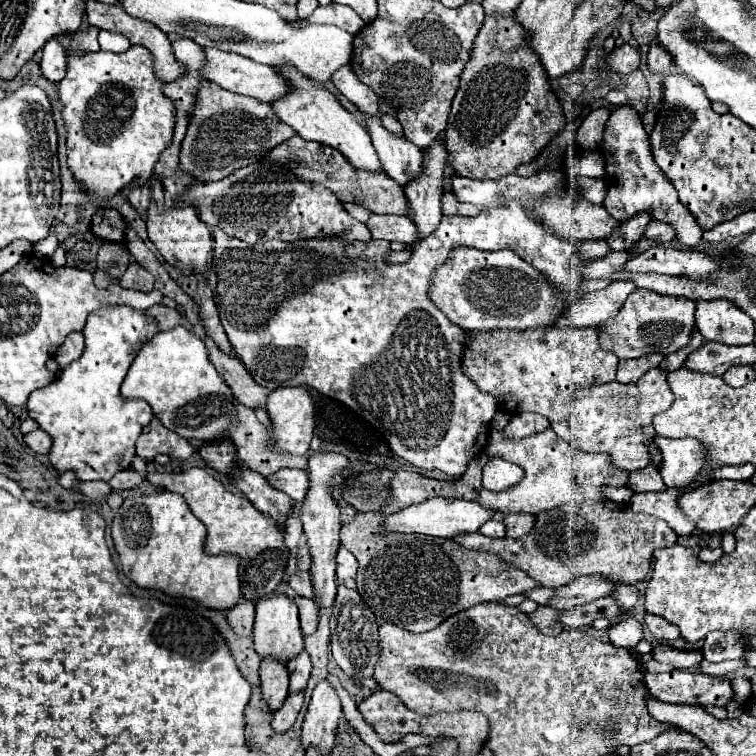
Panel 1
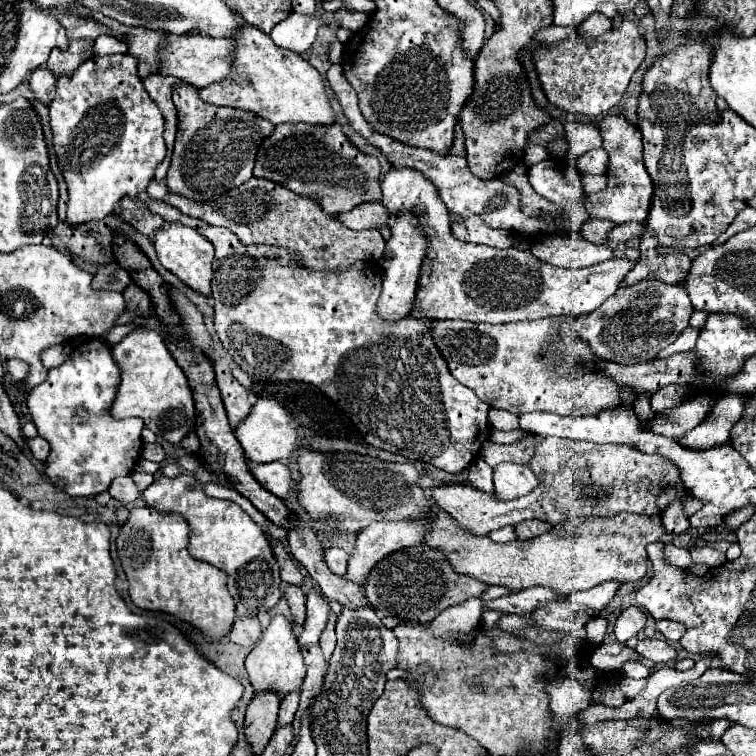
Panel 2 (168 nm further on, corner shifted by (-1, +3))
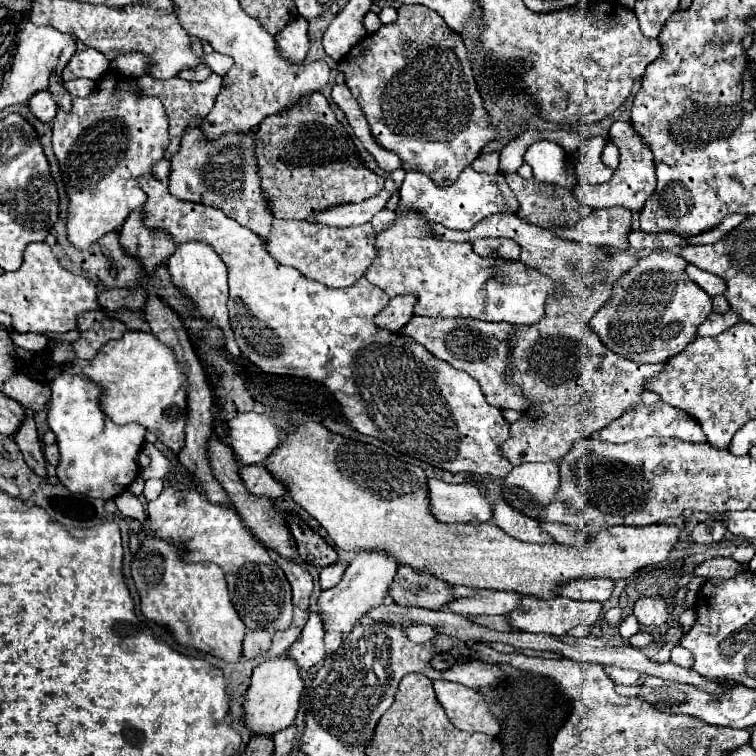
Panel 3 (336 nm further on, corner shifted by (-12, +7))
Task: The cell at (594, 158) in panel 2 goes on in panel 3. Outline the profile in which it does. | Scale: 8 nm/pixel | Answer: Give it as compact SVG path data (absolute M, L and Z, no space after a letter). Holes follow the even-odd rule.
M606 142L604 150L602 150L602 162L612 170L618 166L618 148L612 142Z

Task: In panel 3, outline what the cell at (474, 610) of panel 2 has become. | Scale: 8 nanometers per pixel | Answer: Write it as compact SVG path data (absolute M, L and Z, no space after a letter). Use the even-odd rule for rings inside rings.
M418 624L418 626L408 626L408 628L402 628L404 634L408 636L408 640L412 640L414 644L424 644L432 638L432 626L424 626L424 624Z

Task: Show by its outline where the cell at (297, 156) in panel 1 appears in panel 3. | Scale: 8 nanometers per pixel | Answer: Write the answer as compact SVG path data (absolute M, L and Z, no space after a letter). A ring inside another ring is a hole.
M314 92L308 98L302 98L300 104L292 104L284 112L276 116L268 116L268 120L260 122L254 132L254 158L258 164L258 176L262 192L270 204L270 212L274 218L292 218L292 220L310 220L322 208L330 208L336 204L364 202L376 196L384 188L384 178L370 172L364 162L354 152L354 144L342 124L336 120L328 100Z

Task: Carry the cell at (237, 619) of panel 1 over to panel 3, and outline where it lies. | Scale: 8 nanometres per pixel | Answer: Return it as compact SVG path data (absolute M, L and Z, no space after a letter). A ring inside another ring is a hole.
M260 630L260 632L246 632L244 638L244 658L258 658L270 650L270 632Z

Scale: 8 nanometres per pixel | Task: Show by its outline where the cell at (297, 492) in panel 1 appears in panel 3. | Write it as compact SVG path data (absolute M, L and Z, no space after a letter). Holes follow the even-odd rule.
M252 464L252 466L240 466L240 478L248 492L252 496L266 496L268 500L276 500L282 494L286 494L286 488L280 486L278 480L272 478L272 474L266 470L262 464Z

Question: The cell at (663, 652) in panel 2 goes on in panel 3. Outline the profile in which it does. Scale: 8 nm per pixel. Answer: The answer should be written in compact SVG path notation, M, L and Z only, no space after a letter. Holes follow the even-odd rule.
M638 632L638 634L634 634L628 642L630 642L630 646L634 646L634 648L644 648L644 646L654 644L654 642L656 642L656 636L652 636L652 634L648 634L648 632Z

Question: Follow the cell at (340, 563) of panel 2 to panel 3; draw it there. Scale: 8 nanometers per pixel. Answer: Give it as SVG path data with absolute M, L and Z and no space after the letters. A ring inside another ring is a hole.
M336 562L336 564L332 564L332 568L322 568L320 570L320 588L322 590L334 588L340 582L340 576L344 574L344 568L346 568L344 562Z

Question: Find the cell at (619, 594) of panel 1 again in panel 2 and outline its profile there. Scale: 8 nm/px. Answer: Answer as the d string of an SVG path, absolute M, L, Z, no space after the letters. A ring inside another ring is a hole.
M605 582L605 584L599 584L595 588L589 588L583 592L575 592L571 596L567 596L567 600L577 602L577 604L585 604L585 606L601 612L613 600L613 596L617 594L619 588L621 588L621 582Z

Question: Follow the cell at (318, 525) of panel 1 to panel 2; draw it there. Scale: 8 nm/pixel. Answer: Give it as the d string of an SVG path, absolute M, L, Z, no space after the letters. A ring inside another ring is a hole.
M311 590L307 594L307 620L303 624L303 632L299 634L301 646L319 642L319 636L327 626L329 614L331 614L331 608L329 608L327 598L319 594L317 590Z

